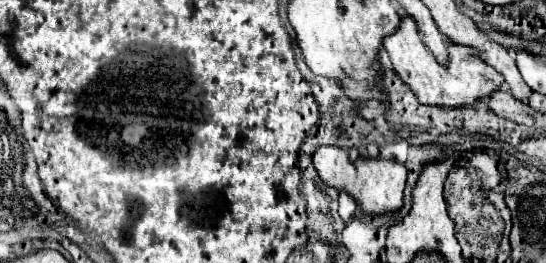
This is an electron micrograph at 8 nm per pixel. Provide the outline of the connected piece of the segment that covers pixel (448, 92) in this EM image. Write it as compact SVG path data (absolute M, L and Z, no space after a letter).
M404 16L400 20L398 30L384 38L384 48L390 54L394 70L410 86L410 90L414 90L414 94L422 104L440 104L450 108L470 106L474 100L490 96L494 90L504 88L504 78L492 66L488 66L474 48L446 40L448 64L444 66L434 58L422 36L424 34L420 32L416 20L412 16Z

